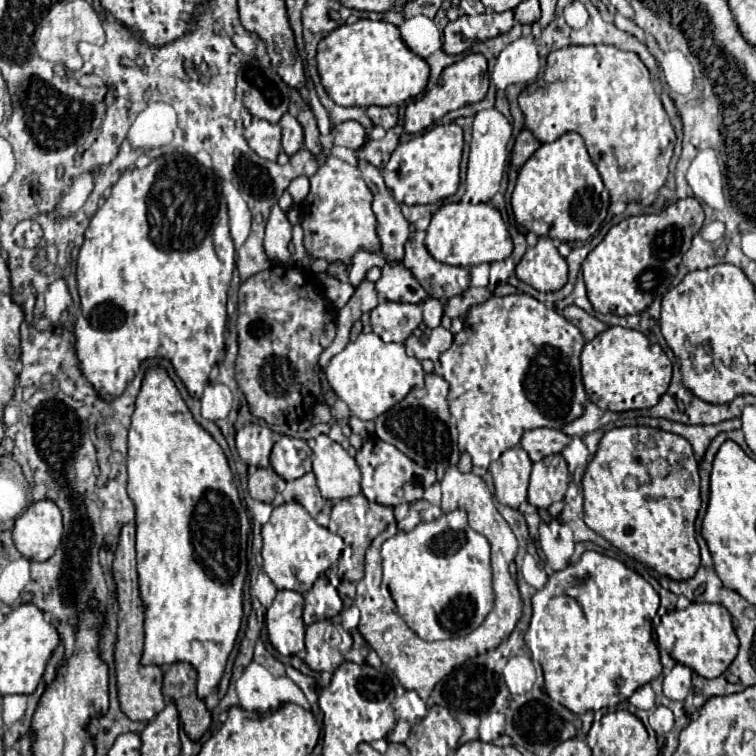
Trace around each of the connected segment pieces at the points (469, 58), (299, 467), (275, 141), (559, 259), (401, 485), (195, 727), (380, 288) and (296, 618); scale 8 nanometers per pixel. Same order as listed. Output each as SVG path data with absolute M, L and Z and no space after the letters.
M470 53L464 59L456 61L454 65L446 67L440 81L436 83L436 87L432 87L430 91L426 91L422 97L414 99L406 107L404 129L408 133L420 133L420 131L428 129L432 125L432 121L436 123L438 119L442 119L446 113L450 113L454 109L460 109L464 105L482 101L486 91L488 91L488 63L486 63L486 57L482 53Z
M282 435L274 443L274 449L270 453L270 465L278 475L282 475L282 479L292 481L312 469L310 455L312 451L306 441Z
M252 119L252 123L244 131L244 139L252 151L268 161L276 161L280 147L280 125L268 123L264 119Z
M540 237L538 243L530 247L516 265L516 275L536 291L550 293L564 287L568 279L568 267L566 259L558 253L552 239Z
M376 435L368 437L356 455L356 463L362 473L362 493L380 505L396 507L400 503L420 501L424 489L436 483L436 471L414 463L408 455L398 451L394 445L384 443Z
M182 661L172 663L164 673L164 689L162 691L164 691L166 697L172 697L176 701L180 721L182 721L184 731L188 733L188 737L192 741L198 741L210 725L210 711L206 709L204 699L198 699L198 695L196 695L196 669L190 663L182 663Z
M390 261L382 267L382 277L376 283L376 293L386 301L412 303L412 305L422 305L428 299L424 287L400 261Z
M278 591L272 607L266 611L268 637L274 649L282 655L298 655L304 651L304 631L302 621L302 595L296 591Z

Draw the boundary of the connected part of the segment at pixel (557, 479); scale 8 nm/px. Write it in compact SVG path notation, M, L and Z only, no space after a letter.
M548 455L534 463L528 487L528 503L534 507L550 507L562 501L570 483L570 471L562 455Z

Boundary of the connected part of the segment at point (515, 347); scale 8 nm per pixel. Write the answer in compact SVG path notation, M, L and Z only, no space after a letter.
M492 295L484 303L474 305L464 315L464 329L454 335L452 347L440 355L440 366L435 370L450 383L448 424L455 424L458 429L458 449L468 453L474 465L486 469L506 449L516 447L524 431L536 427L562 429L578 419L588 403L580 377L580 353L584 343L586 339L576 325L564 319L558 311L548 309L532 295Z

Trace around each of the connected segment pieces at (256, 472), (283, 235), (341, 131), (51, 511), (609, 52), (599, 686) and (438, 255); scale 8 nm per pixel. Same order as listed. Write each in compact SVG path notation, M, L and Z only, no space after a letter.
M252 469L248 473L248 491L252 495L252 499L264 501L264 503L272 503L274 495L276 495L276 483L274 483L274 471L268 469Z
M274 203L274 207L270 209L270 217L266 221L266 237L264 237L266 257L274 265L288 265L290 239L292 239L292 225L290 225L286 213L278 207L278 203Z
M344 121L332 127L334 145L342 145L348 149L360 149L366 143L366 131L358 121Z
M50 499L32 503L16 519L12 539L16 549L30 561L46 561L54 555L62 539L62 515Z
M577 45L552 51L544 75L518 97L524 125L538 143L574 131L584 137L612 201L644 201L666 183L676 135L638 55L611 45Z
M586 551L576 565L568 565L564 571L550 575L544 589L536 591L532 597L534 613L530 629L524 635L532 657L540 661L544 669L550 699L582 715L586 711L614 707L626 701L638 687L656 679L662 673L658 647L652 639L652 619L658 611L658 603L658 593L646 579L624 563L596 551Z
M450 203L442 205L426 229L426 247L436 261L460 267L504 261L512 255L512 239L498 209L490 203Z

